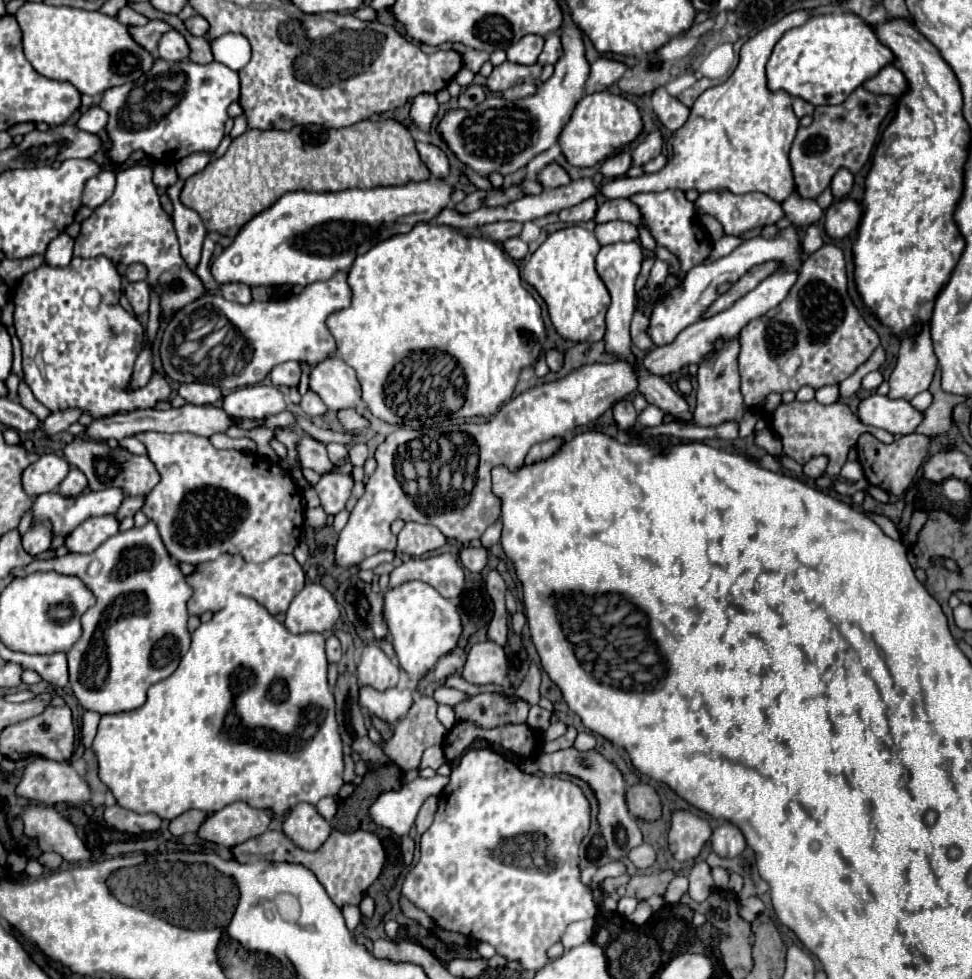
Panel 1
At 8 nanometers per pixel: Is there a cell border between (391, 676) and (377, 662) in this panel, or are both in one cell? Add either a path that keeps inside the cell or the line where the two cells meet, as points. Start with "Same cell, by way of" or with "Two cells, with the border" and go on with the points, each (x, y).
Same cell, by way of (387, 669)

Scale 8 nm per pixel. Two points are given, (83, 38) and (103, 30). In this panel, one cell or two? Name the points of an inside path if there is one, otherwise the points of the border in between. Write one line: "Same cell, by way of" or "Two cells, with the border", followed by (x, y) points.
Same cell, by way of (92, 29)

